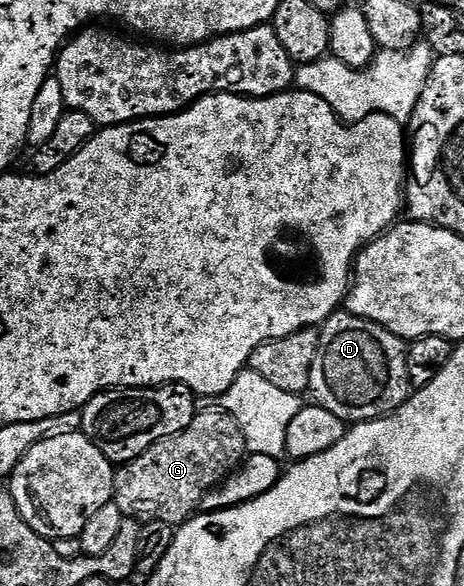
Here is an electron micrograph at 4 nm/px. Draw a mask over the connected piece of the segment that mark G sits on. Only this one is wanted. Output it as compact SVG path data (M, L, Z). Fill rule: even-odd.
M221 410L199 411L195 415L192 426L188 426L188 430L156 442L148 450L144 450L144 454L140 454L135 460L129 460L127 464L121 465L115 471L112 502L122 511L123 517L137 520L143 525L174 524L173 526L181 526L201 509L202 499L211 490L218 487L231 472L235 471L246 455L244 434L228 413Z

